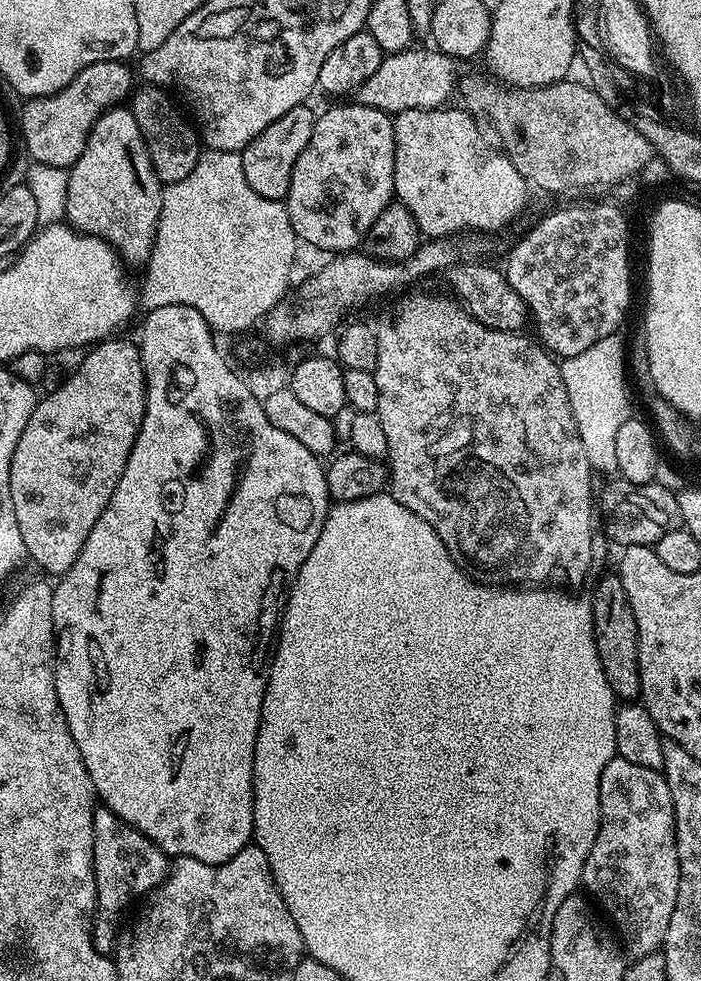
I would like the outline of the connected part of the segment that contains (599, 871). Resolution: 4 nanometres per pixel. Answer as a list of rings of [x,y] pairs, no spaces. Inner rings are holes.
[[[619,755],[602,770],[600,829],[580,878],[612,919],[611,927],[629,957],[645,956],[663,945],[680,881],[676,811],[663,771],[635,765]]]

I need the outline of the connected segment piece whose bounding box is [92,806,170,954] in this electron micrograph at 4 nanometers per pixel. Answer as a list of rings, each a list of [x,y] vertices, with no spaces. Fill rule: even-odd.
[[[103,806],[97,807],[94,814],[94,878],[96,879],[96,915],[92,921],[92,941],[98,951],[108,954],[115,949],[118,927],[116,923],[120,915],[131,906],[132,900],[147,897],[149,893],[160,887],[167,878],[170,857],[150,838],[146,838],[138,830],[122,822],[116,815]]]

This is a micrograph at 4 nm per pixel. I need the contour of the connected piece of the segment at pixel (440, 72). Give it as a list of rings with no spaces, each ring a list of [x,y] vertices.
[[[409,46],[401,52],[389,52],[384,60],[362,82],[362,86],[354,93],[355,103],[365,104],[389,114],[397,114],[406,110],[419,108],[443,109],[457,91],[458,64],[452,57],[435,47],[415,48]]]

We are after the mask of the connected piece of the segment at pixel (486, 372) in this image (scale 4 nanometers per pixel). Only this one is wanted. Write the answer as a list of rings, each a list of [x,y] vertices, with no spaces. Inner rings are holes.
[[[412,292],[399,297],[396,313],[385,324],[376,324],[374,331],[378,342],[378,362],[374,373],[378,382],[378,406],[375,413],[386,434],[387,467],[390,469],[390,494],[406,510],[418,514],[442,538],[452,561],[463,568],[473,580],[493,586],[520,586],[527,582],[536,586],[547,576],[561,572],[572,584],[580,584],[592,562],[592,520],[594,524],[594,471],[583,450],[582,438],[567,397],[561,365],[547,348],[535,339],[527,340],[524,334],[503,332],[482,326],[451,295],[439,296],[436,292]]]

